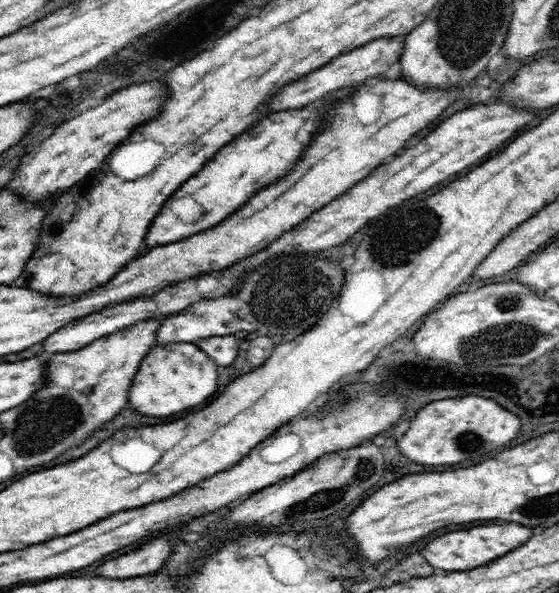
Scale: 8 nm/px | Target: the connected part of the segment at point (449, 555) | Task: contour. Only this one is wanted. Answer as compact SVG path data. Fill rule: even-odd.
M506 523L506 525L488 525L488 527L474 527L470 531L452 531L448 535L442 535L427 543L419 550L419 554L427 559L438 572L460 572L480 567L484 563L490 563L498 557L504 557L512 549L524 545L532 537L532 529L518 525L518 523Z

